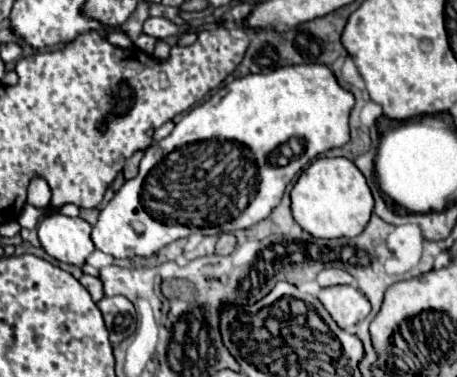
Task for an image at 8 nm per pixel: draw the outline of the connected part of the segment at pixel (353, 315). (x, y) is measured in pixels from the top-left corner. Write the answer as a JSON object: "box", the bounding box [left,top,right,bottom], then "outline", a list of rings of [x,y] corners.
{"box":[318,285,370,329],"outline":[[[352,285],[326,287],[318,293],[318,299],[340,329],[352,329],[370,313],[370,301]]]}

